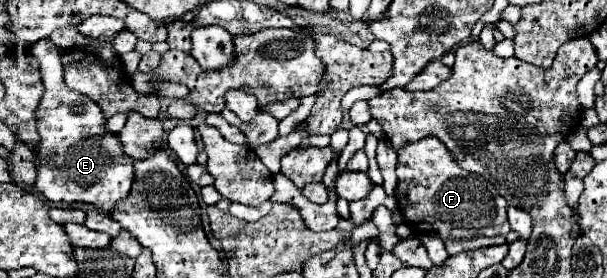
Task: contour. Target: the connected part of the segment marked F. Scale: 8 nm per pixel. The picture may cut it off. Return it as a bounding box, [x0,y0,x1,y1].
[395,137,511,241]

